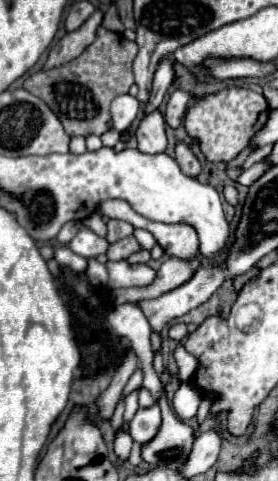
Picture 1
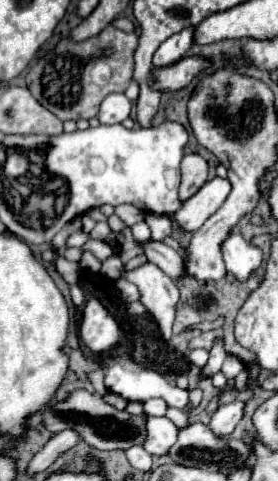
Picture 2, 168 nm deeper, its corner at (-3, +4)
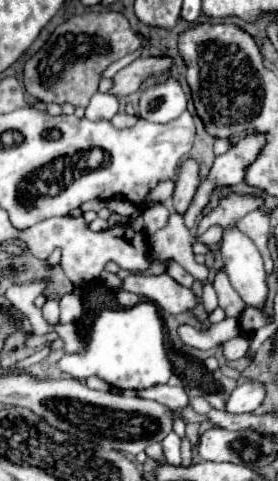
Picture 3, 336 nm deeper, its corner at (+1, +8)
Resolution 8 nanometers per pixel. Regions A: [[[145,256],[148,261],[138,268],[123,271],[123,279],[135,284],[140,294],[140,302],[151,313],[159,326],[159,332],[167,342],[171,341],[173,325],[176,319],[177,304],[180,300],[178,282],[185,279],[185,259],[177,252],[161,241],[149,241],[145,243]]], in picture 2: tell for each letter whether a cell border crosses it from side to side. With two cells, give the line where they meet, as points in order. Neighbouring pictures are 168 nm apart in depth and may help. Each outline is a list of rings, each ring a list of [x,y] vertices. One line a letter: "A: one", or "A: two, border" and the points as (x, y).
A: two, border (148, 261), (155, 263), (176, 283)

